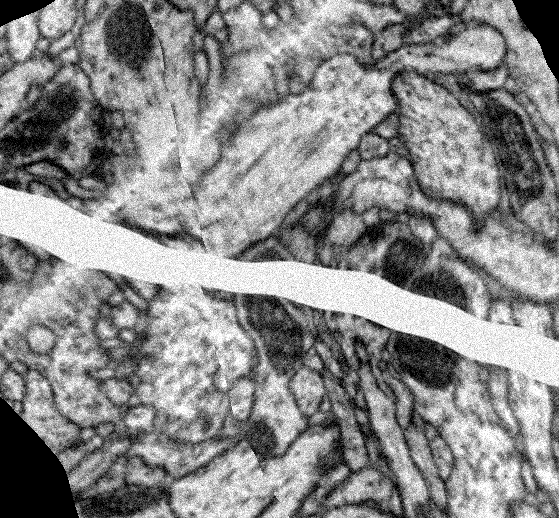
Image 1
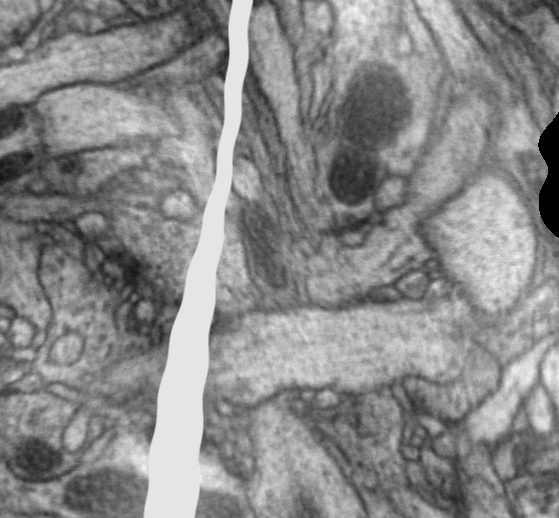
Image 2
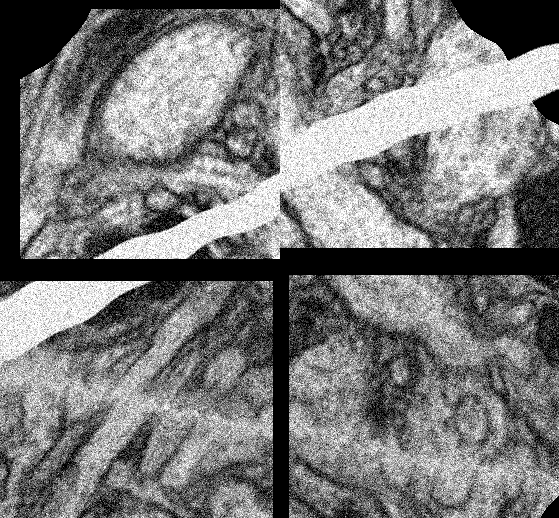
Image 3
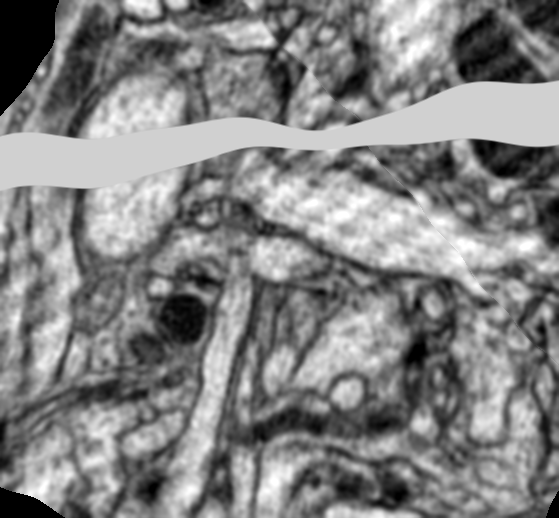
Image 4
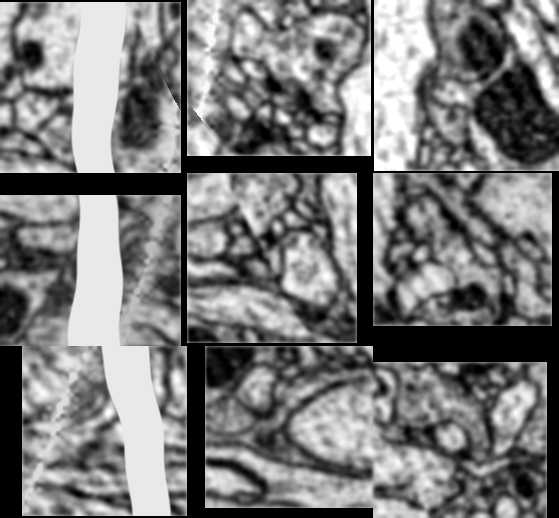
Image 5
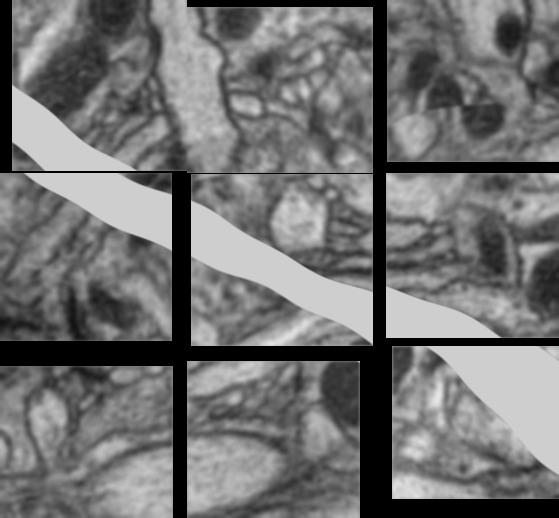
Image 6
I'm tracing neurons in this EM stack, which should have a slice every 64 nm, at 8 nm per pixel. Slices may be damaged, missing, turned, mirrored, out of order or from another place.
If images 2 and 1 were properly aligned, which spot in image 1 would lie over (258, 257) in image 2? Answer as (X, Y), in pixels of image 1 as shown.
(261, 329)

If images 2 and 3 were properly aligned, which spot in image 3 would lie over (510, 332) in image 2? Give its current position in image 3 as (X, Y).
(249, 18)

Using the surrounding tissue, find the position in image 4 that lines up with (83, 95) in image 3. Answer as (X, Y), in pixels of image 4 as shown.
(62, 230)

